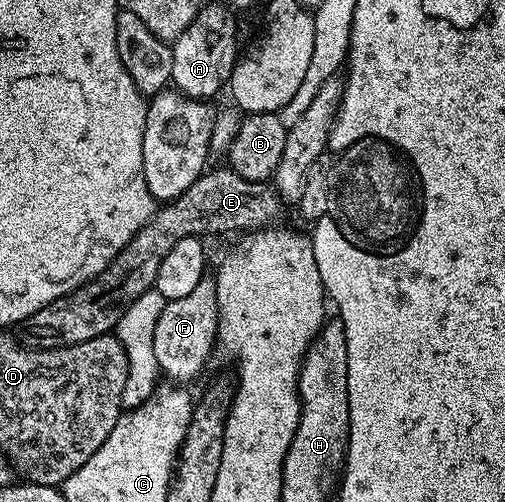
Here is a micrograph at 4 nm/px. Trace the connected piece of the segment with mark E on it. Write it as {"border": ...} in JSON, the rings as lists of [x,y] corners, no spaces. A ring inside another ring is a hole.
{"border":[[[228,168],[206,169],[185,194],[158,209],[102,274],[51,300],[51,304],[39,308],[39,312],[20,322],[20,337],[38,350],[54,350],[71,344],[83,344],[83,340],[95,340],[95,336],[112,334],[122,325],[125,309],[139,296],[156,287],[159,264],[163,264],[163,256],[167,256],[167,252],[179,240],[205,234],[229,234],[232,230],[257,232],[268,227],[272,223],[269,221],[281,209],[283,203],[272,185],[243,180],[243,176]]]}

